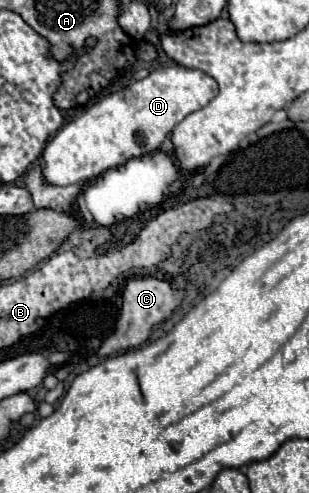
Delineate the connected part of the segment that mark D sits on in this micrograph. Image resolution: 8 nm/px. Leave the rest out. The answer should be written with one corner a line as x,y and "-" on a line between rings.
177,64
157,68
147,78
135,80
101,98
79,118
65,124
43,150
43,176
55,186
83,184
109,168
117,168
131,158
153,152
185,116
207,106
217,92
219,86
203,70

